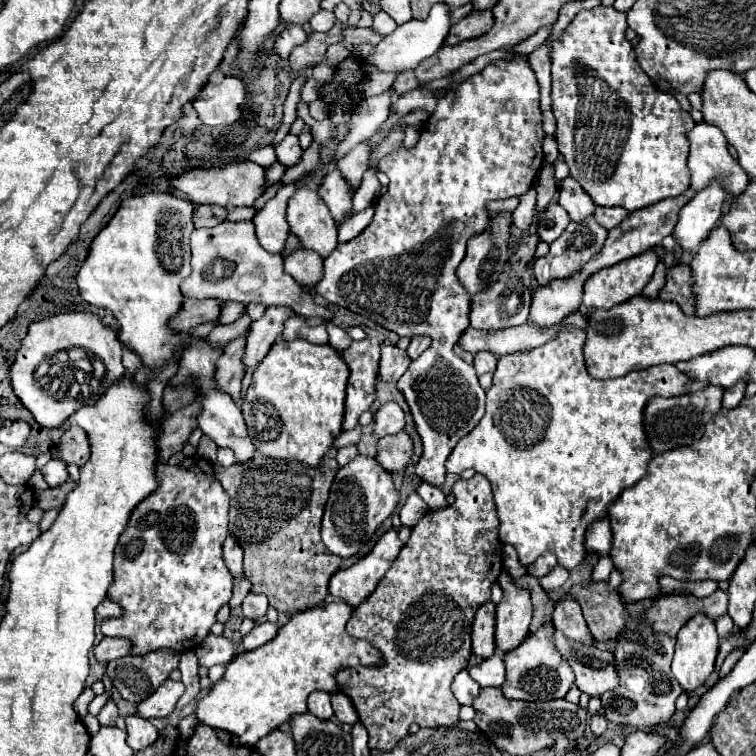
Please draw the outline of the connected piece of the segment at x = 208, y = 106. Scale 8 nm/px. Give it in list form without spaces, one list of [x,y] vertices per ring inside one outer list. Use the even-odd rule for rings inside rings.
[[[224,76],[222,82],[206,82],[194,98],[198,118],[206,126],[224,126],[242,120],[240,106],[246,102],[244,86],[234,76]]]

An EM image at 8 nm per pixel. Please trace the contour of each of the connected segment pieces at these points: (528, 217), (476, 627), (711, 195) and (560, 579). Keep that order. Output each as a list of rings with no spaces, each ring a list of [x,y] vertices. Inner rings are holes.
[[[533,187],[530,188],[529,191],[519,197],[519,205],[512,213],[513,224],[523,232],[524,230],[528,230],[532,224],[536,206],[536,197],[536,190],[534,190]]]
[[[492,600],[484,602],[474,614],[472,652],[480,658],[488,658],[496,652],[496,648],[494,648],[494,624],[496,624],[494,614],[496,614],[496,606]]]
[[[712,180],[708,188],[702,188],[680,210],[680,220],[674,228],[674,238],[676,242],[680,242],[682,248],[698,248],[708,238],[708,232],[722,216],[722,204],[726,202],[724,196],[724,188],[720,188],[720,184]]]
[[[560,564],[546,576],[538,578],[538,582],[544,590],[558,590],[566,580],[568,580],[568,570],[564,570],[564,566],[560,566]]]

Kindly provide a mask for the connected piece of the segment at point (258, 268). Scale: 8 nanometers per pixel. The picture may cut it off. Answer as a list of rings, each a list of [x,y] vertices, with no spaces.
[[[220,222],[214,228],[198,228],[190,236],[190,246],[192,246],[192,274],[184,280],[180,290],[184,292],[186,298],[216,298],[216,300],[234,300],[242,304],[250,302],[260,302],[264,306],[288,306],[296,314],[304,318],[322,318],[322,320],[332,320],[332,312],[328,308],[322,308],[314,304],[310,294],[304,294],[302,288],[294,282],[292,276],[282,272],[282,256],[280,254],[270,254],[266,252],[256,238],[256,228],[254,224],[248,222]]]

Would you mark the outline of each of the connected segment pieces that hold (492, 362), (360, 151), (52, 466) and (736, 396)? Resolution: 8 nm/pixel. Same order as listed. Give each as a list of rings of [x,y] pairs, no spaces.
[[[476,352],[474,354],[474,370],[476,374],[484,374],[484,372],[494,372],[498,364],[498,356],[492,352]]]
[[[364,140],[364,142],[356,144],[344,158],[338,160],[338,170],[344,174],[344,178],[350,184],[354,184],[358,188],[362,174],[368,168],[368,160],[370,160],[370,142]]]
[[[52,458],[52,460],[42,468],[42,474],[44,474],[44,478],[46,478],[48,486],[52,486],[52,488],[68,480],[66,464],[64,464],[62,460],[58,460],[58,458]]]
[[[740,380],[740,382],[736,382],[734,386],[726,388],[722,406],[724,406],[724,408],[736,408],[736,404],[740,404],[740,400],[744,398],[744,390],[746,390],[746,380]]]

